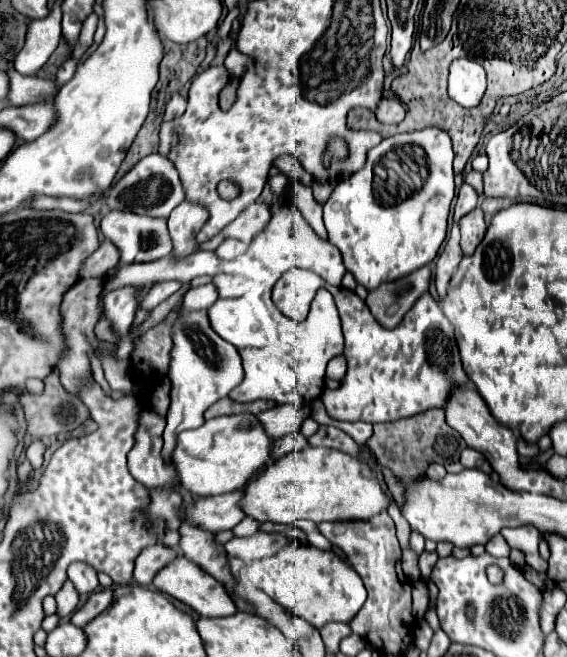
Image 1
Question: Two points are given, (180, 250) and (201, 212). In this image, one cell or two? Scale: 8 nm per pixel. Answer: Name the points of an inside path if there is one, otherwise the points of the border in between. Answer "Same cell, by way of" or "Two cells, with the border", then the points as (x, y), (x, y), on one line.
Same cell, by way of (181, 240)

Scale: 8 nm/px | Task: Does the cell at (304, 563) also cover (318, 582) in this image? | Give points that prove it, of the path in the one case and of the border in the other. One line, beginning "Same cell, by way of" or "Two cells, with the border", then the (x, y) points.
Same cell, by way of (309, 573)

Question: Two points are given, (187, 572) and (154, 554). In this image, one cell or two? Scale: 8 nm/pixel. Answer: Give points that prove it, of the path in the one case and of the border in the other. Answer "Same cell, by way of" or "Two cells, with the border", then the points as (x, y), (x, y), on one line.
Two cells, with the border (152, 587), (153, 579), (159, 574), (159, 571), (167, 568), (169, 563), (175, 562), (175, 559), (178, 559), (179, 553)

